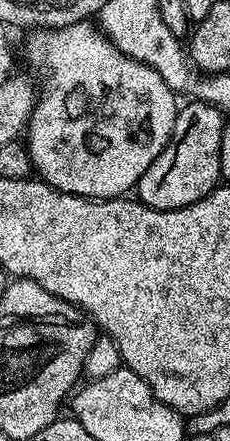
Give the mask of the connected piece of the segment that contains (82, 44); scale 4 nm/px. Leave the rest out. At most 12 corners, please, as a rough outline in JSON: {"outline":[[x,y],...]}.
{"outline":[[93,23],[40,28],[24,143],[56,190],[117,200],[179,97]]}

